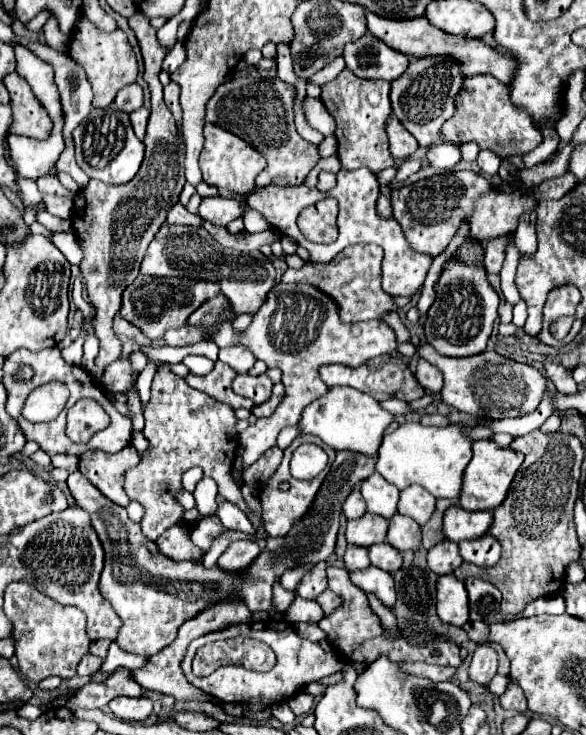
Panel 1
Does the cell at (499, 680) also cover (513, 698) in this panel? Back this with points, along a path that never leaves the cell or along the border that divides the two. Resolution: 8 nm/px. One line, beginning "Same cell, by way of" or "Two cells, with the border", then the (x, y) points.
Two cells, with the border (500, 697), (504, 694), (504, 691), (508, 689), (508, 685), (510, 684), (511, 680)

